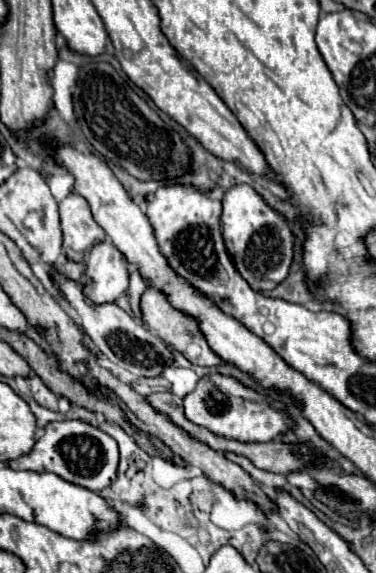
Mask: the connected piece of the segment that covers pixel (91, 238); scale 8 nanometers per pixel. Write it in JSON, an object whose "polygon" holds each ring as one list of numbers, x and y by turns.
{"polygon":[[70,192,58,204,58,212,62,228,62,248,70,260,82,262,84,252,88,252,98,242,98,236,106,234,92,218,88,202,76,192]]}

